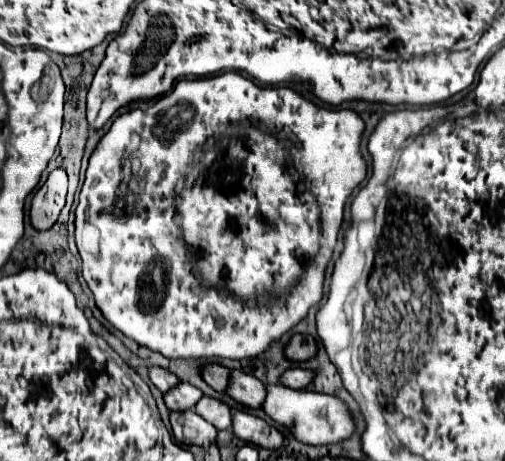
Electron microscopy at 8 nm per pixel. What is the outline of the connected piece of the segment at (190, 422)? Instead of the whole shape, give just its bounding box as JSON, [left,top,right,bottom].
[169,409,217,445]

